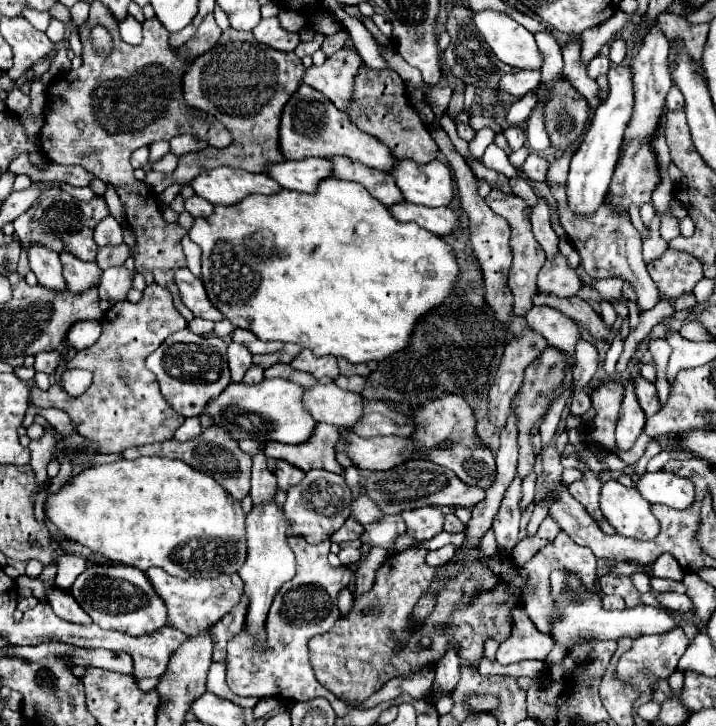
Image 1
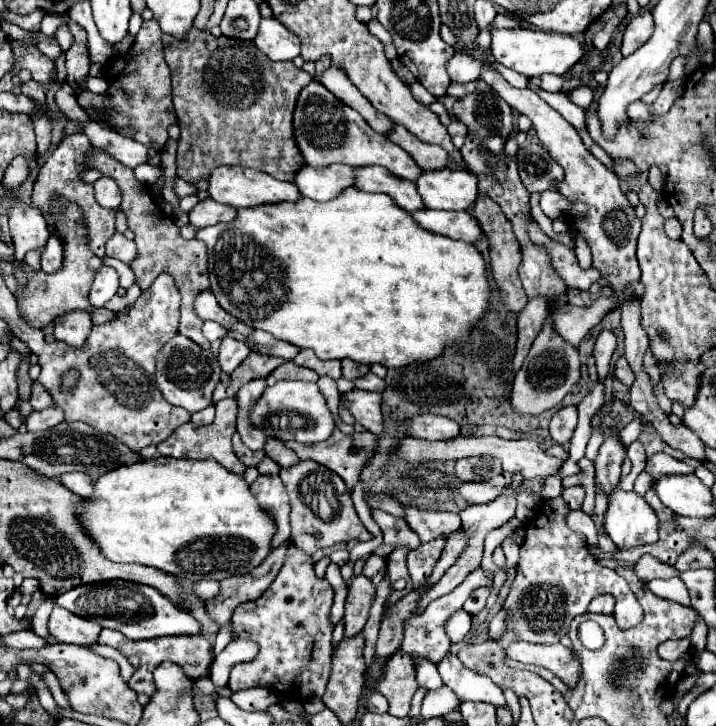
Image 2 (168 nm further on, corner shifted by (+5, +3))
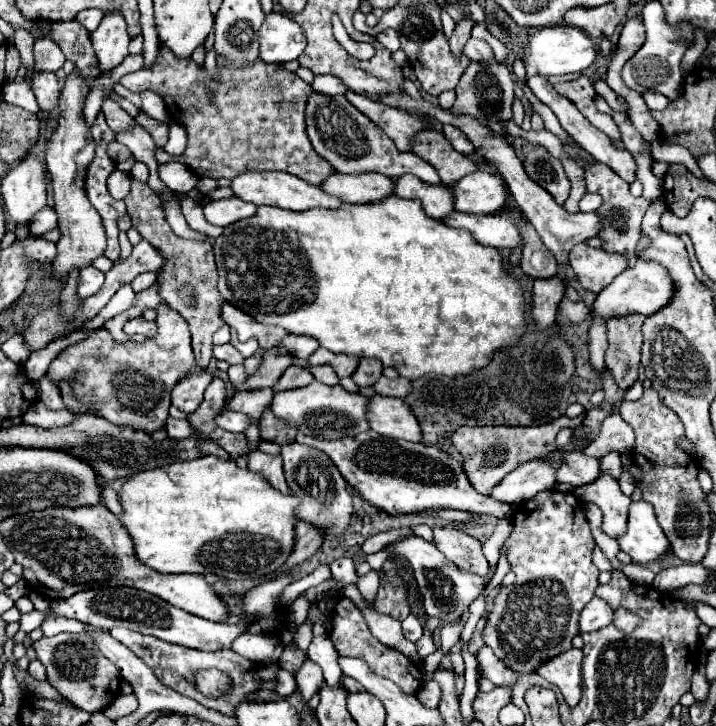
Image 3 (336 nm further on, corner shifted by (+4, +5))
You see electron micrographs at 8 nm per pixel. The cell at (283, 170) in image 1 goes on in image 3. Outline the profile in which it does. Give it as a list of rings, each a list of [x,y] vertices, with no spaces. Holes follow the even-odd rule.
[[[333,174],[323,184],[325,192],[339,196],[349,204],[381,202],[395,192],[395,180],[379,174]]]

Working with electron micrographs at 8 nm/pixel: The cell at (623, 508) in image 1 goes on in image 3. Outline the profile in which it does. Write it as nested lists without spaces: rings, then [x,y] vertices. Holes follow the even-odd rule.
[[[645,500],[633,502],[629,508],[629,528],[619,538],[619,546],[637,564],[661,560],[669,552],[669,540],[659,528],[651,504]]]

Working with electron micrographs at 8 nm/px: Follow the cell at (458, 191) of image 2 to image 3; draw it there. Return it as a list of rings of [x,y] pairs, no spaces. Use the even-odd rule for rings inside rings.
[[[473,172],[451,186],[455,190],[455,210],[471,214],[495,214],[509,196],[509,188],[503,178],[489,172]]]

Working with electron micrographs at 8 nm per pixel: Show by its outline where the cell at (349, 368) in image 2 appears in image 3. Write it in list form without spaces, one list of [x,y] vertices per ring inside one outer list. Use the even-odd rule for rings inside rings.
[[[363,358],[359,368],[355,370],[353,380],[359,388],[367,388],[367,386],[373,386],[379,380],[381,374],[383,374],[383,364],[379,364],[379,360]]]

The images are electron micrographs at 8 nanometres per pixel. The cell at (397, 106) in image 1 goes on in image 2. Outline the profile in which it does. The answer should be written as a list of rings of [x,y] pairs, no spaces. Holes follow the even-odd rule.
[[[394,124],[392,130],[386,134],[386,138],[398,144],[400,148],[404,148],[422,170],[438,170],[448,166],[448,154],[444,152],[442,146],[434,146],[418,140],[400,124]]]

